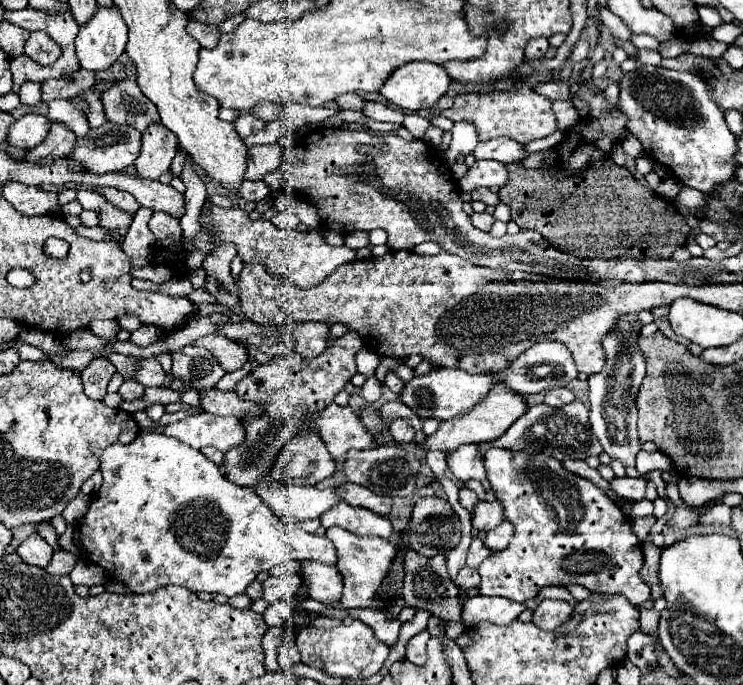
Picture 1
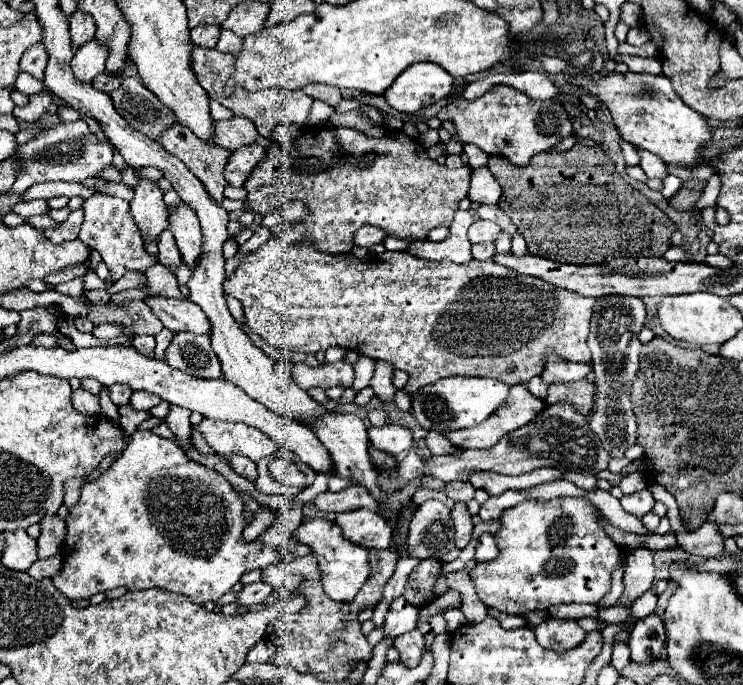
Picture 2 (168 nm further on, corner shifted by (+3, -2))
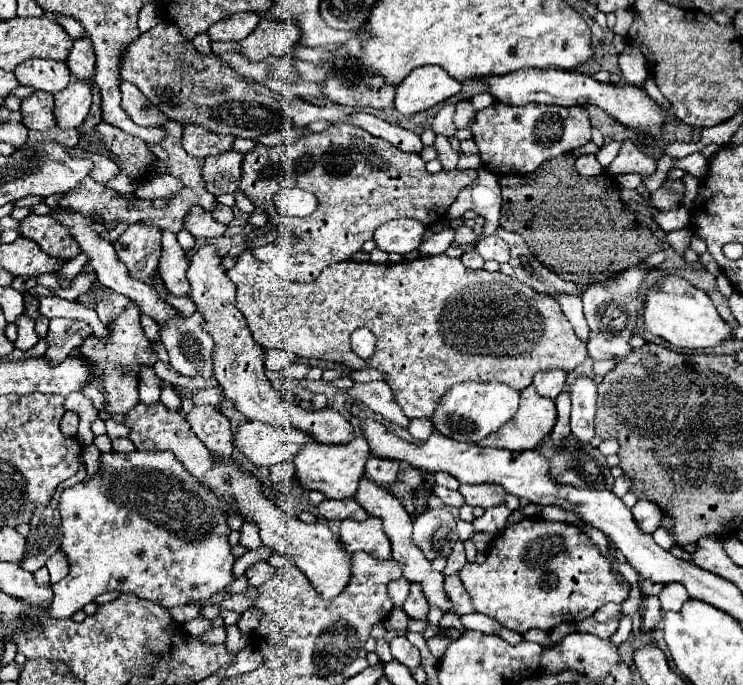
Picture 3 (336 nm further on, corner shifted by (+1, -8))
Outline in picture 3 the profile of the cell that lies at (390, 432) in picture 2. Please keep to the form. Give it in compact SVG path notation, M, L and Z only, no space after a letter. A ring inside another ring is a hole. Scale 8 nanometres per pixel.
M369 456L365 466L365 476L371 482L375 482L379 488L389 492L391 484L397 480L397 470L399 470L399 462L389 462L389 460Z

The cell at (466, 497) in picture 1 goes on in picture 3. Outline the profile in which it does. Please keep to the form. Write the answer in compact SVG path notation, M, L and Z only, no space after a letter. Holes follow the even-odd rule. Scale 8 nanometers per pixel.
M457 542L457 544L455 544L455 548L453 548L453 552L451 552L451 554L449 554L449 558L447 558L447 566L445 566L443 574L445 574L445 576L457 574L465 564L467 564L467 558L465 558L463 542Z

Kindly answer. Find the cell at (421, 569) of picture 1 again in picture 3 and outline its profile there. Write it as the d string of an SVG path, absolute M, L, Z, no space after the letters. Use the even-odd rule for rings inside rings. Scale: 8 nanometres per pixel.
M417 582L411 584L411 592L409 592L409 598L403 604L403 610L415 620L425 620L427 618L429 606L427 606L427 600L423 598L423 590Z

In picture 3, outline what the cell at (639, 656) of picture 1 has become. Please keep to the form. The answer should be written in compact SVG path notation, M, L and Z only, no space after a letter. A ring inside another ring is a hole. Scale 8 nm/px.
M649 596L645 600L645 610L643 610L643 626L653 628L661 620L661 604L657 596Z

